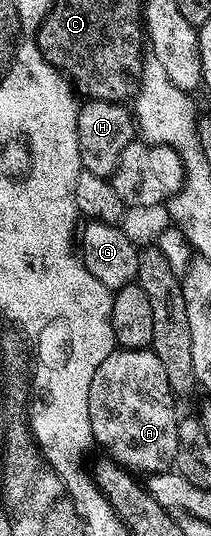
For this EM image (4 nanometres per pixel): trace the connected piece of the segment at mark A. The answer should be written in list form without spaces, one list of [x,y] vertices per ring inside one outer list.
[[[115,348],[108,359],[96,367],[96,375],[92,375],[92,387],[88,387],[88,419],[92,423],[89,436],[98,440],[109,456],[130,471],[143,469],[146,475],[165,473],[173,466],[178,446],[180,413],[174,410],[174,403],[176,396],[168,385],[164,363],[160,363],[151,348]]]

